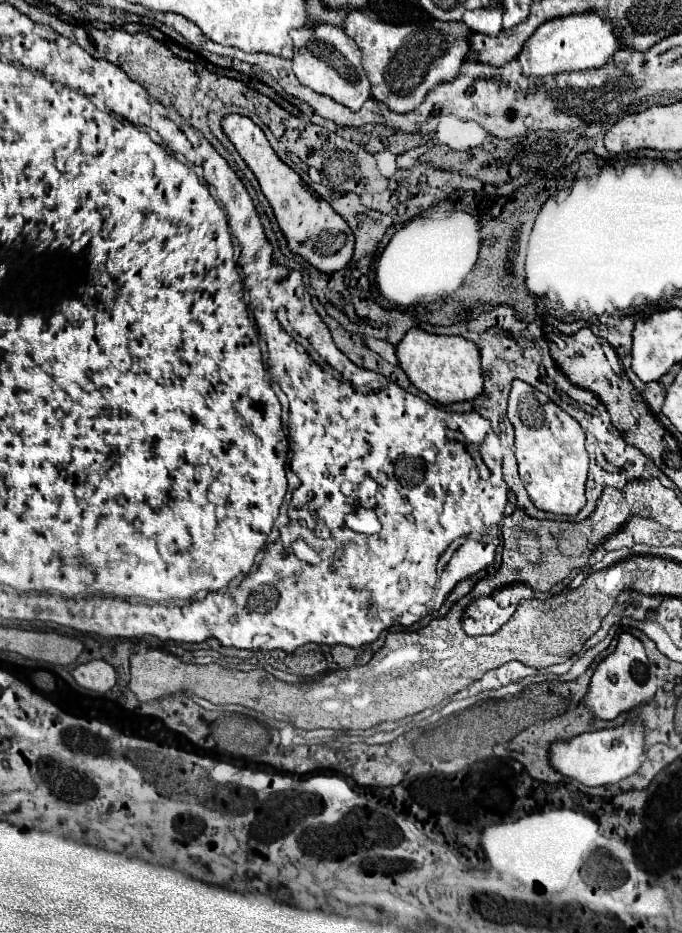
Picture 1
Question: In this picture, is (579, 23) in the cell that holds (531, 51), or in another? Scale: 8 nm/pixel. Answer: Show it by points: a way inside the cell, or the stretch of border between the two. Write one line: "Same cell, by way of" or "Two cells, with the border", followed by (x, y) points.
Same cell, by way of (551, 42)

